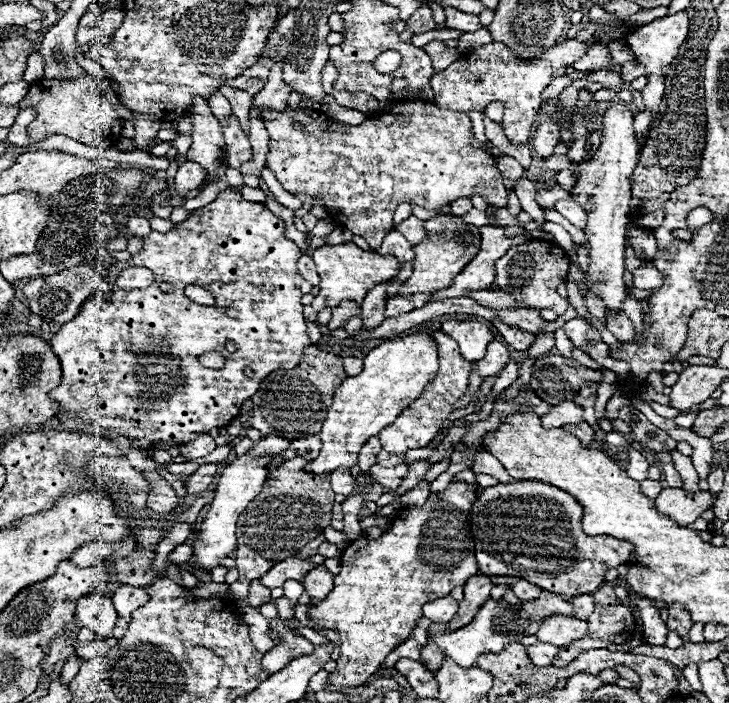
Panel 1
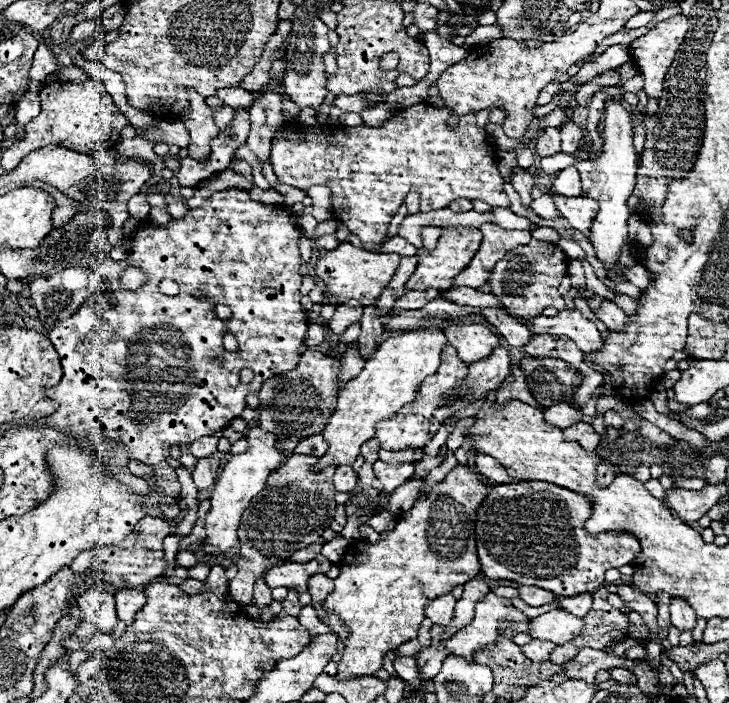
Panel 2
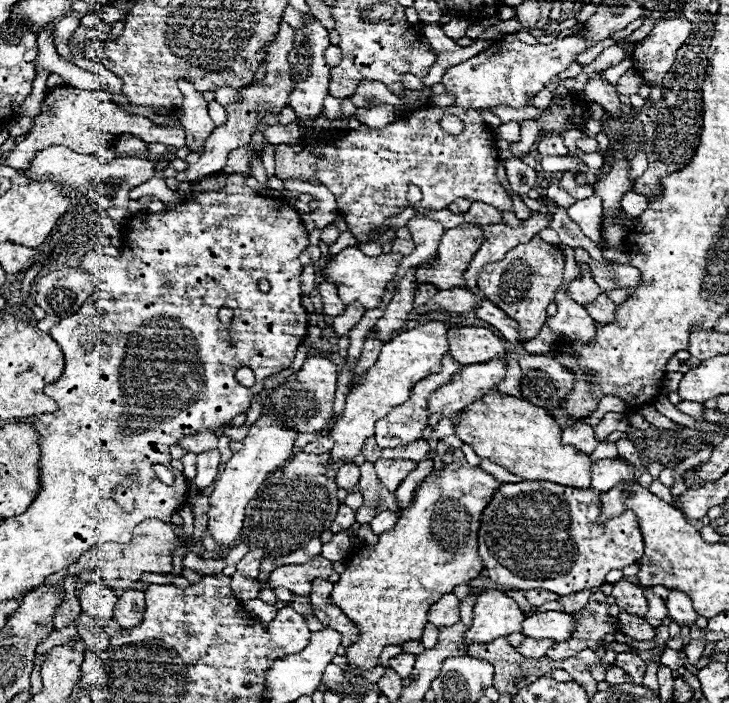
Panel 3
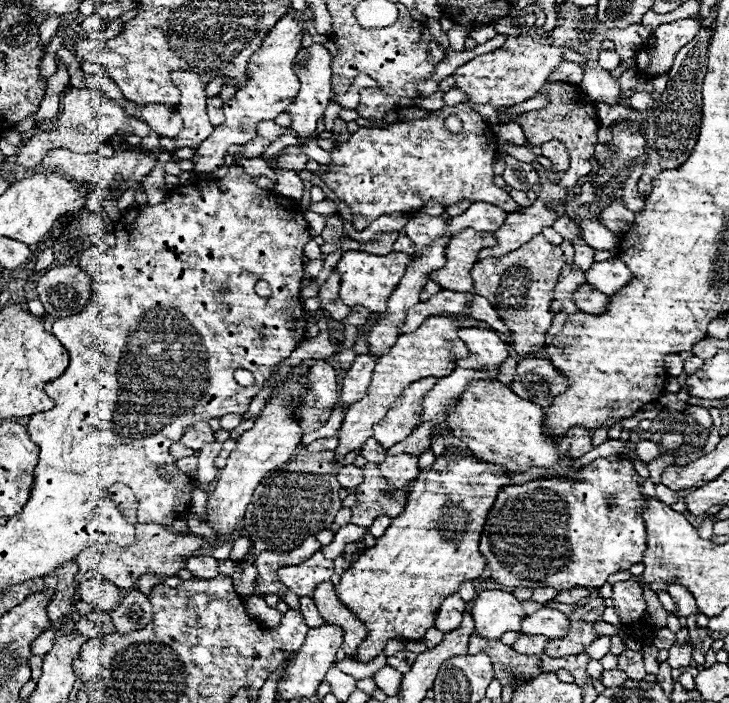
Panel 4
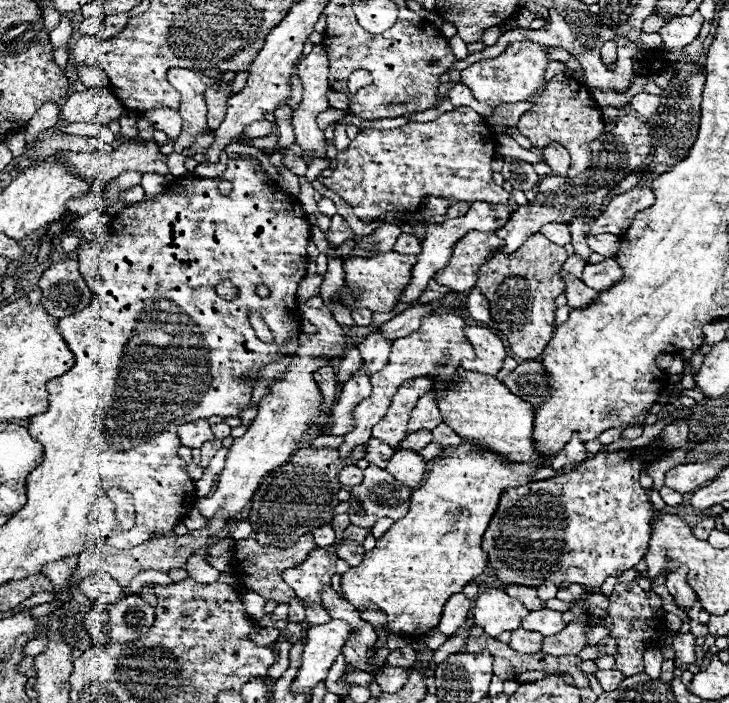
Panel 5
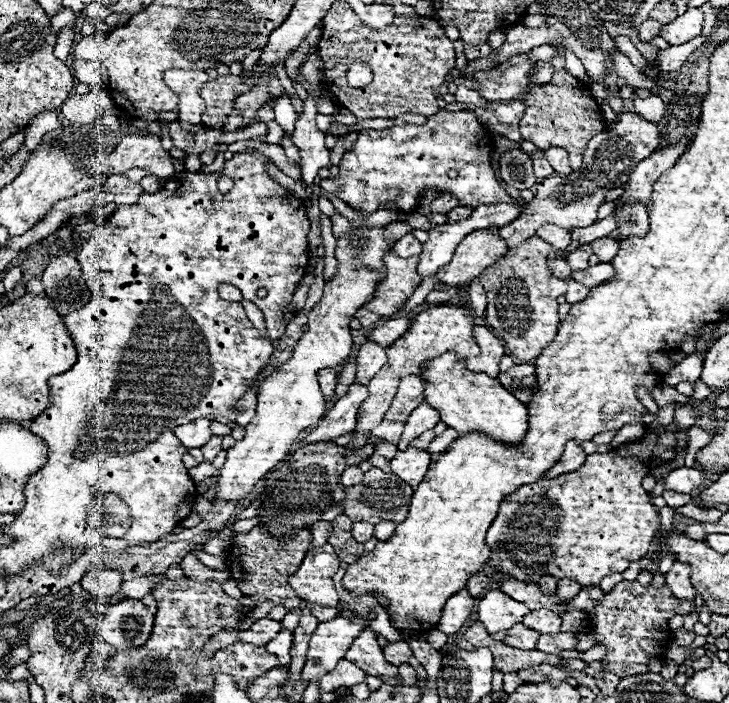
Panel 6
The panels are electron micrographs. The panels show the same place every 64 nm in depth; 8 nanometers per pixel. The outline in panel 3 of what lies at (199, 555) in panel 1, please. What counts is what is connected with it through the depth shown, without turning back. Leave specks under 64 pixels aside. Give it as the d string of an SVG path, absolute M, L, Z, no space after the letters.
M270 414L260 416L254 426L248 430L246 438L242 440L242 448L232 454L224 470L220 472L216 486L210 494L210 512L208 512L208 530L212 532L214 540L222 546L232 546L242 530L242 520L244 520L244 508L246 504L256 496L258 486L266 480L270 470L276 470L282 466L290 456L294 454L294 440L296 432L274 420Z

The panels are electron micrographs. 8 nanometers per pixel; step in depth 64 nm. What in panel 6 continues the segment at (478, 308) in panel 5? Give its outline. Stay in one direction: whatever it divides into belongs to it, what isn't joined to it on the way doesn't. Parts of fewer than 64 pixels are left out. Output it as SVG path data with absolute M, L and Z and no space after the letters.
M472 280L468 284L468 296L470 296L470 306L472 306L474 314L482 318L484 316L484 310L486 310L486 292L480 286L478 280Z

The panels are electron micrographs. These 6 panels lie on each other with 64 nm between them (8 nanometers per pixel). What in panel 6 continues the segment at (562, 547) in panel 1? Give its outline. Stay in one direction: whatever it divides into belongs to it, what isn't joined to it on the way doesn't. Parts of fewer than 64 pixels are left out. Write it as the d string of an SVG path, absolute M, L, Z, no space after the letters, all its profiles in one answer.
M676 422L646 428L640 440L612 448L602 456L588 456L578 472L524 484L516 492L508 494L486 532L486 544L492 548L492 564L506 576L526 582L538 582L544 574L552 574L558 580L570 578L582 586L598 586L604 576L624 572L630 562L644 558L654 542L656 526L660 530L660 516L656 506L650 502L652 496L648 496L642 488L642 480L654 468L682 456L688 450L688 430L674 430L674 426Z

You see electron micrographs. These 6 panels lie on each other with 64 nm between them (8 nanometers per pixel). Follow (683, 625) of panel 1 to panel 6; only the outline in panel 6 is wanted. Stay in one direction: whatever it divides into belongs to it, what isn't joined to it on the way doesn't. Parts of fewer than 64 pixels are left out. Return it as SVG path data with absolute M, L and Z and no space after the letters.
M674 562L674 566L664 574L666 584L680 600L694 600L696 588L690 584L690 566L682 562Z

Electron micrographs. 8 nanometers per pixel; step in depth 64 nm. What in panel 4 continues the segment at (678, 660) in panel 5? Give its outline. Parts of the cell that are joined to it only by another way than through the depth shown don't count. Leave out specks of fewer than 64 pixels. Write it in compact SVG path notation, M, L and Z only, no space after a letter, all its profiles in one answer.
M688 638L686 644L682 644L682 646L674 644L674 646L670 648L670 656L668 656L666 662L668 662L672 668L690 666L690 662L692 662L692 642L690 642L690 638Z

